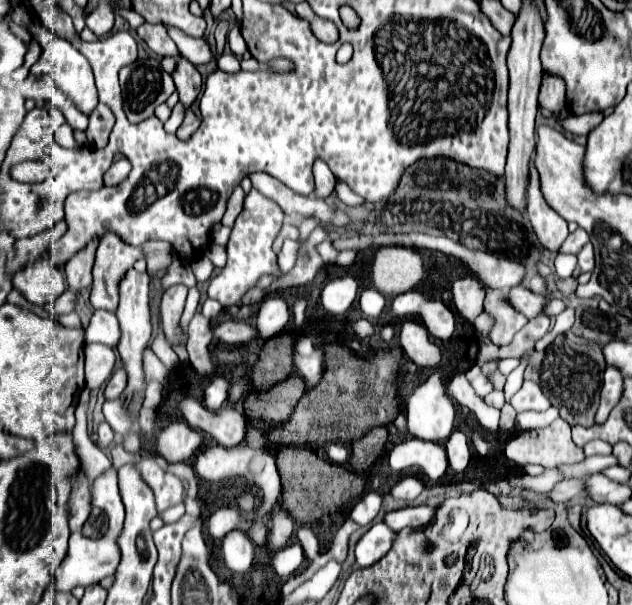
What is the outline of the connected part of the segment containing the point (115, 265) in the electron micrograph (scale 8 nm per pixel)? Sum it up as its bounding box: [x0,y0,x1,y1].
[90,233,144,313]

